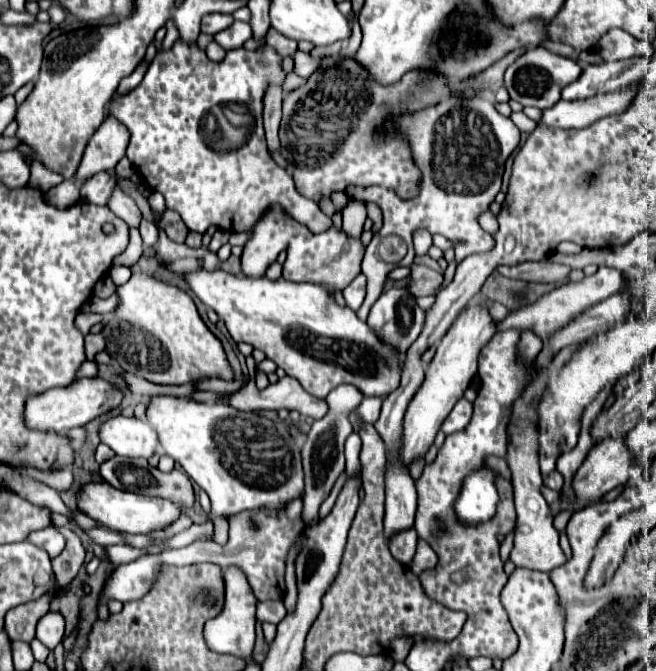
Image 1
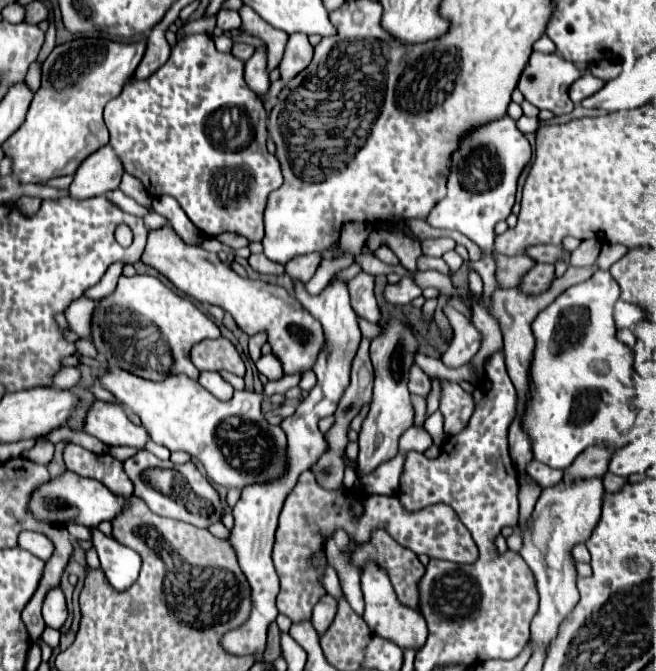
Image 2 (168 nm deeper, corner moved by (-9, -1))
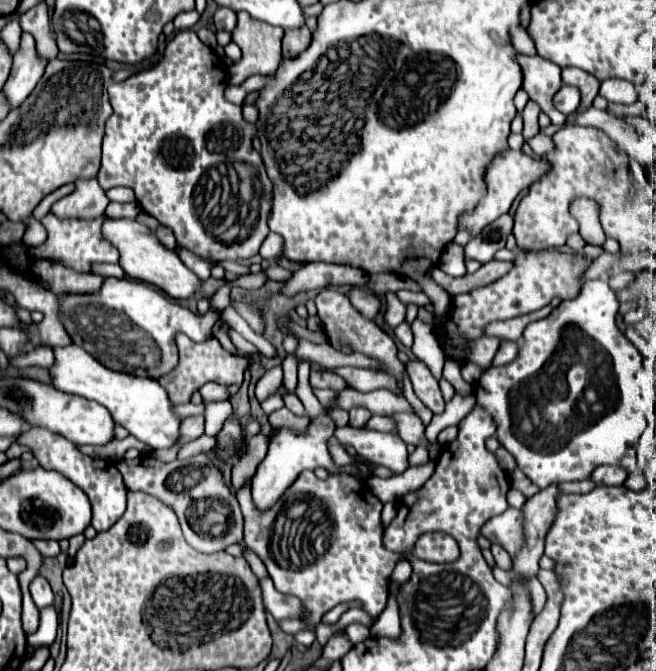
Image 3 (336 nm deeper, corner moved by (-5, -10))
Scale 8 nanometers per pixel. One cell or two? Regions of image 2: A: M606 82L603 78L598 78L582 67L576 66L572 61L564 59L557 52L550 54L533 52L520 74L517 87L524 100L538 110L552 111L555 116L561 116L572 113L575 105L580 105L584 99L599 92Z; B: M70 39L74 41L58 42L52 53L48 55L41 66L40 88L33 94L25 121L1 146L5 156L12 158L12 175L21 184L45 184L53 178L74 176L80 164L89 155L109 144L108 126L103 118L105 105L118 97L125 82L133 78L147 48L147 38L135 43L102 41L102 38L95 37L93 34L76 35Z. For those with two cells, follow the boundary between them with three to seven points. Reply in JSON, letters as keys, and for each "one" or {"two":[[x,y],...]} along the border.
{"A":{"two":[[584,70],[568,90],[569,99],[574,105]]},"B":"one"}

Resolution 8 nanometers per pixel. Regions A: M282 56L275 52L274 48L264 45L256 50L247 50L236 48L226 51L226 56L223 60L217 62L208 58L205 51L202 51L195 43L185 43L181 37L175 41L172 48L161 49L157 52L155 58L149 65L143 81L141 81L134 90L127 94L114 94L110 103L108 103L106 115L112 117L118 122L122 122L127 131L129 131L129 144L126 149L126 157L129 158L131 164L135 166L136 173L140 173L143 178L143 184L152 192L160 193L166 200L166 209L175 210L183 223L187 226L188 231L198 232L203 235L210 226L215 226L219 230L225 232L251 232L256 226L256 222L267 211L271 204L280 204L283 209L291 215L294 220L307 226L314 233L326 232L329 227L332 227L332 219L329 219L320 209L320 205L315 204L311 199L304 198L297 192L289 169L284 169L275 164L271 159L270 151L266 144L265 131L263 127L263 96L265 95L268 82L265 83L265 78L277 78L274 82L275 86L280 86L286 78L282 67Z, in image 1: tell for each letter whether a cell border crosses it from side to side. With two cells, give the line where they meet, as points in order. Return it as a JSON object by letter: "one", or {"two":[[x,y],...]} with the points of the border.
{"A":"one"}

